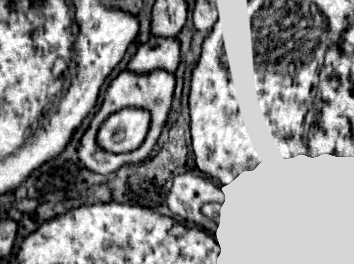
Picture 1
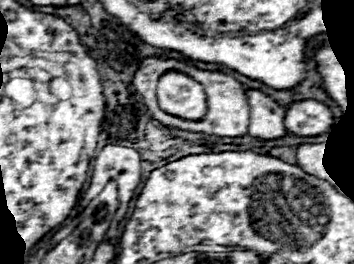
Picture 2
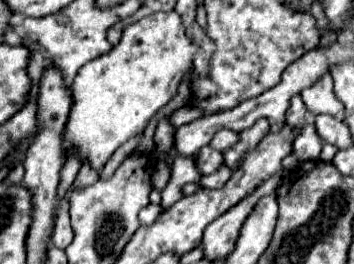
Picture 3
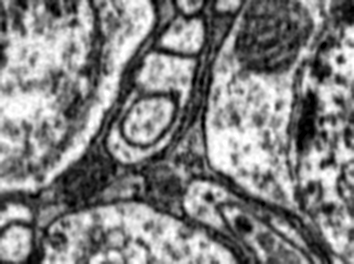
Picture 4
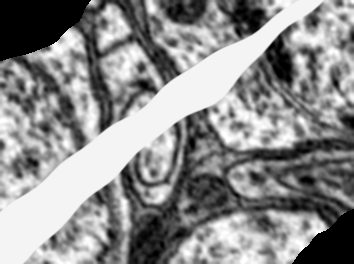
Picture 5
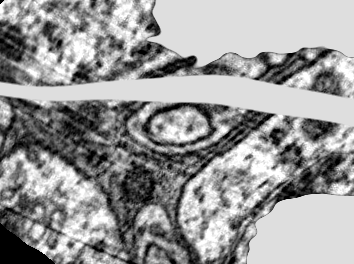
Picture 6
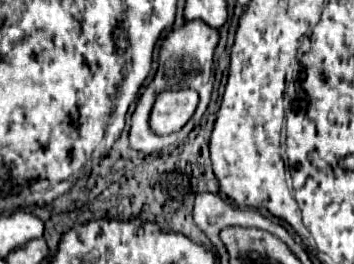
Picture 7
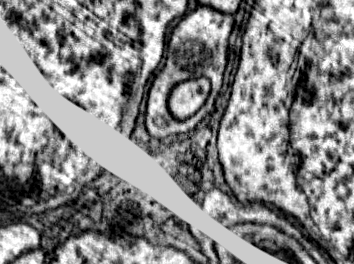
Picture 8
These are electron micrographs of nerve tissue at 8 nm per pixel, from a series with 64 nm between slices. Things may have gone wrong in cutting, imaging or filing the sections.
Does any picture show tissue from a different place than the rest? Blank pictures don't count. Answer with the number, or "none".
3

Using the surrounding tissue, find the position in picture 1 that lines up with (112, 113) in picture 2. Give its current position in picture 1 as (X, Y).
(136, 198)

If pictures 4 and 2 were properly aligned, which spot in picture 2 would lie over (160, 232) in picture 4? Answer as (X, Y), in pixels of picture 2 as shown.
(76, 132)

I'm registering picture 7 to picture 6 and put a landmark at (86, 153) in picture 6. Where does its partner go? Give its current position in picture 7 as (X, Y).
(113, 195)

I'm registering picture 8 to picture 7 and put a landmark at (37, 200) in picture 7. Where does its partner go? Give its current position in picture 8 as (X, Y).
(29, 209)

